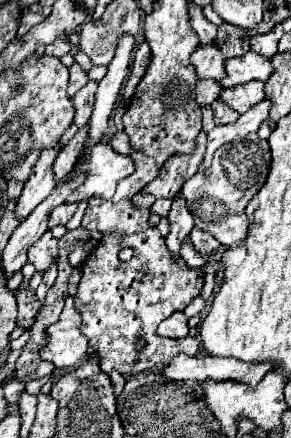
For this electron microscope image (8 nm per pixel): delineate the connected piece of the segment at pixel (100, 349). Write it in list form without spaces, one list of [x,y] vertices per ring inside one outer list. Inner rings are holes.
[[[113,135],[111,139],[111,147],[123,155],[129,155],[135,161],[135,173],[131,173],[131,177],[125,177],[123,181],[119,181],[115,197],[111,201],[103,201],[99,197],[91,197],[85,209],[85,215],[81,221],[83,227],[92,231],[101,232],[105,237],[101,239],[101,243],[91,251],[91,255],[83,261],[81,265],[81,281],[75,293],[75,309],[81,313],[83,317],[83,325],[81,325],[81,333],[89,339],[89,347],[93,349],[93,355],[99,357],[99,365],[101,371],[111,373],[111,371],[119,371],[123,375],[133,375],[133,373],[143,373],[149,369],[163,369],[167,367],[175,355],[197,355],[199,351],[199,339],[197,337],[185,337],[185,339],[165,339],[159,337],[155,333],[157,325],[167,319],[171,313],[175,311],[183,311],[187,307],[187,303],[201,293],[201,289],[197,289],[197,273],[187,267],[181,261],[171,261],[171,257],[167,257],[167,247],[163,245],[163,237],[161,233],[149,225],[149,209],[135,209],[131,205],[131,197],[143,189],[143,185],[147,185],[149,181],[153,181],[159,175],[159,167],[155,165],[155,161],[151,161],[149,157],[143,157],[141,153],[135,153],[129,147],[127,135]],[[131,247],[133,249],[133,257],[131,261],[121,261],[117,255],[121,249]],[[143,341],[143,349],[137,349],[137,343]]]

